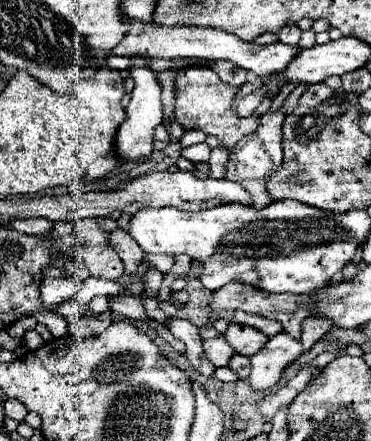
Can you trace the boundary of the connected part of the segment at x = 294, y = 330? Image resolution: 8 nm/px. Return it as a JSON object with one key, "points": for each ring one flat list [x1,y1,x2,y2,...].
{"points":[[229,283,225,287,221,287,219,291,213,291,209,295,209,309,213,313,225,313,225,311,245,311,245,313,257,313,257,315,263,315,267,319,275,319,275,321,281,321,285,333,289,333,291,337,301,337,301,321,305,317,309,317,313,305,309,305,311,297,309,295,293,295,293,293,281,293,281,295,271,295,271,293,265,293,265,291,259,291,247,283]]}

